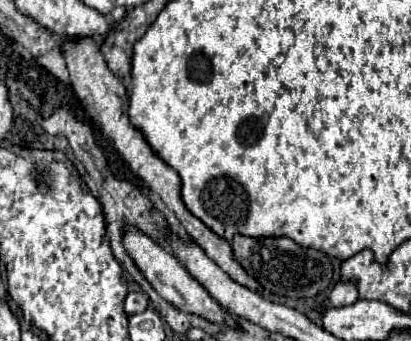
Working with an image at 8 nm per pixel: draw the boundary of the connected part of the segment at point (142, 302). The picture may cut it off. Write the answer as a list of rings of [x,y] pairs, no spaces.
[[[129,293],[125,299],[125,311],[127,315],[135,315],[141,313],[149,307],[149,299],[143,293]]]

